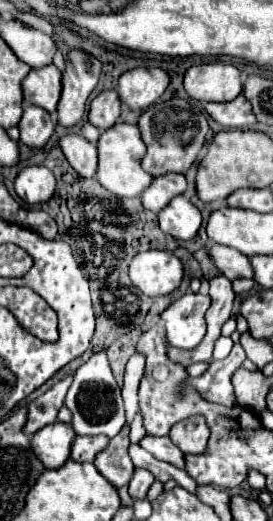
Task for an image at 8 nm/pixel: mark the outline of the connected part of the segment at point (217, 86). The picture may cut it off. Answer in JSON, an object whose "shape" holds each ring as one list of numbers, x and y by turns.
{"shape":[[215,61,191,65,185,71,183,87,191,99,197,101,233,101,243,91,241,73,237,67]]}

